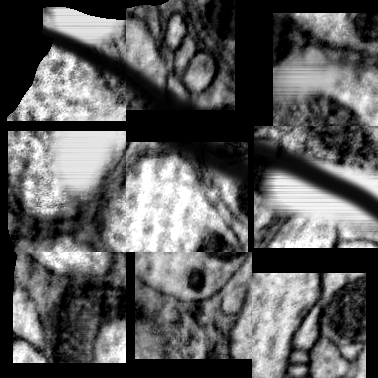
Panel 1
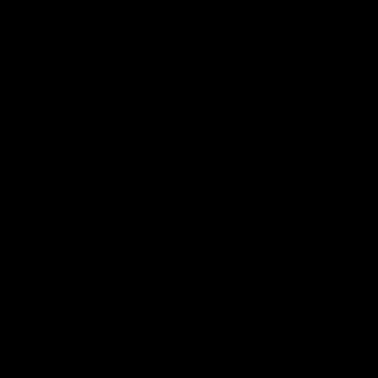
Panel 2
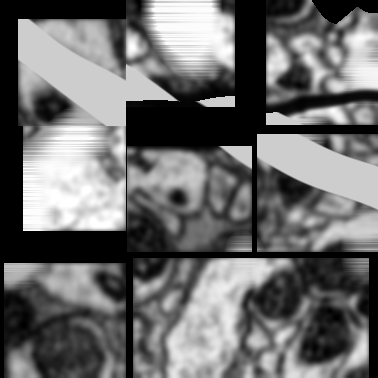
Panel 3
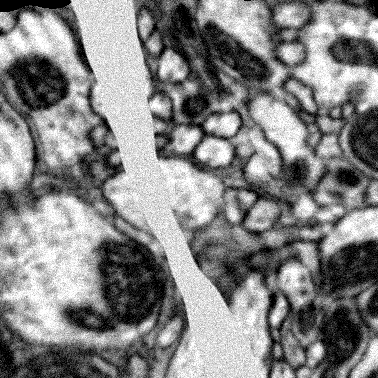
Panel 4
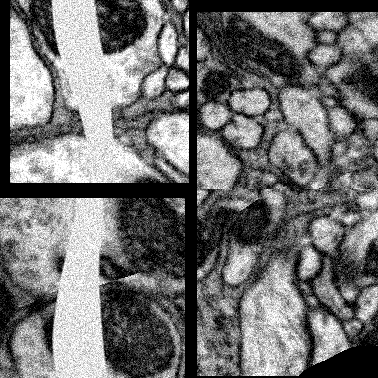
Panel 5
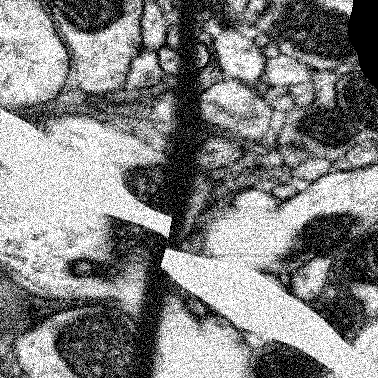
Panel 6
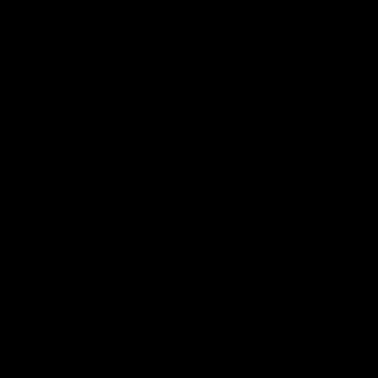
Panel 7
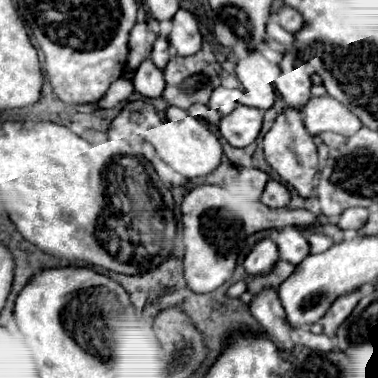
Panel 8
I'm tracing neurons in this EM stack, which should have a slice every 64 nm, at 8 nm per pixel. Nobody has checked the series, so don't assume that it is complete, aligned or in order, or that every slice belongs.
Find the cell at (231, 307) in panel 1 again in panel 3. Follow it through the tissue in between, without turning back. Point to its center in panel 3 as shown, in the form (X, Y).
(173, 300)

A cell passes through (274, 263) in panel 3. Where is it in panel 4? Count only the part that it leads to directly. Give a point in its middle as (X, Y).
(302, 285)

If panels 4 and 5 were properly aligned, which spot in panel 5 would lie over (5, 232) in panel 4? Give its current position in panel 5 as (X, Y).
(29, 175)

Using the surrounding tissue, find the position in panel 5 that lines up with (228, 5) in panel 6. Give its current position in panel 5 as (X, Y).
(286, 50)

